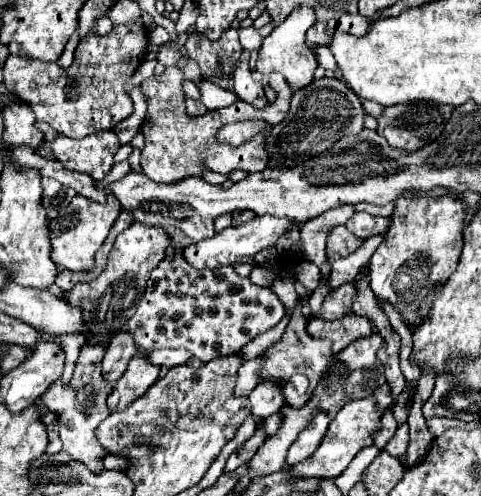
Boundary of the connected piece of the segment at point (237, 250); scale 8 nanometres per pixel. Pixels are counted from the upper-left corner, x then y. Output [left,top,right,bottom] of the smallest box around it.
[182,218,290,270]

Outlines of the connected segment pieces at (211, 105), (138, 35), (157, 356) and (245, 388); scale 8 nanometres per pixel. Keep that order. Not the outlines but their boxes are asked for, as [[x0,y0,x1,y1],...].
[[200,82,238,110],[4,18,148,138],[148,350,192,368],[234,358,258,396]]

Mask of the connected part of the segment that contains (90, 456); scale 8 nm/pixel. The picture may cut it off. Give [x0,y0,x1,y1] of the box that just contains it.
[40,342,112,474]

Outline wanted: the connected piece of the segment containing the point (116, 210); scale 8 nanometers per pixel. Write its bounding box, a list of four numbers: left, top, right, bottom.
[48,194,120,272]

